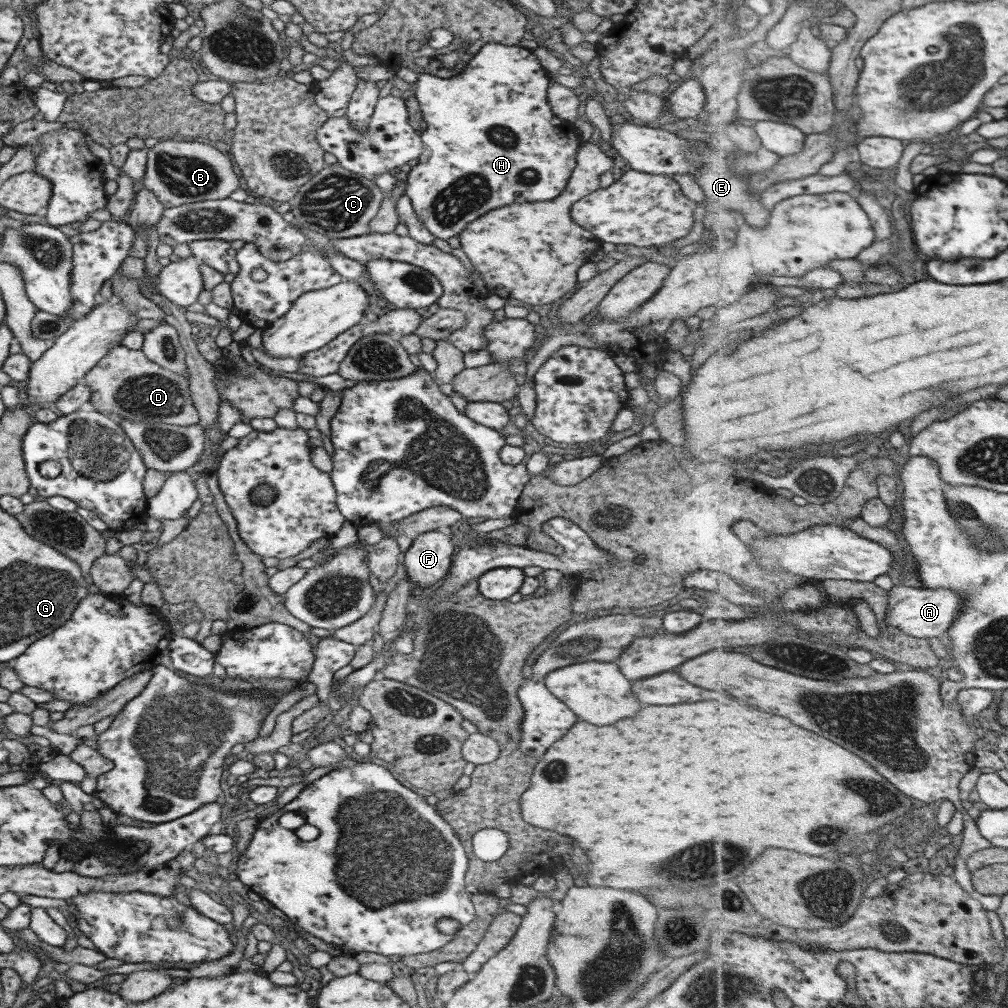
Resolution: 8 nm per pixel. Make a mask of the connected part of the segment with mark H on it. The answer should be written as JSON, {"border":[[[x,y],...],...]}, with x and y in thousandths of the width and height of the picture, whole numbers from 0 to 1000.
{"border":[[[481,44],[461,64],[461,68],[447,77],[438,77],[426,72],[415,72],[412,81],[412,96],[416,101],[420,119],[423,120],[423,129],[418,134],[420,143],[415,162],[404,172],[401,181],[401,193],[407,197],[413,216],[417,217],[419,223],[431,233],[432,236],[443,239],[456,234],[460,226],[470,218],[481,214],[484,210],[492,209],[494,206],[506,204],[506,202],[518,202],[518,200],[532,200],[549,198],[556,194],[562,187],[567,170],[571,165],[572,149],[577,143],[577,138],[571,129],[567,128],[564,120],[553,116],[547,108],[543,87],[547,80],[542,68],[536,64],[536,61],[529,51],[516,45]]]}

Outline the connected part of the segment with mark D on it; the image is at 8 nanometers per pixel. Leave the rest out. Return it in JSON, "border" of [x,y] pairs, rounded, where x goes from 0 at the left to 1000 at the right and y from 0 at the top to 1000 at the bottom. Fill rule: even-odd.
{"border":[[[121,342],[109,346],[80,378],[83,378],[90,387],[89,401],[104,412],[115,411],[129,419],[149,419],[155,422],[164,420],[173,423],[188,423],[197,419],[196,409],[190,402],[187,375],[181,371],[174,371],[170,367],[164,367],[158,361],[147,357],[141,346],[132,347]]]}

